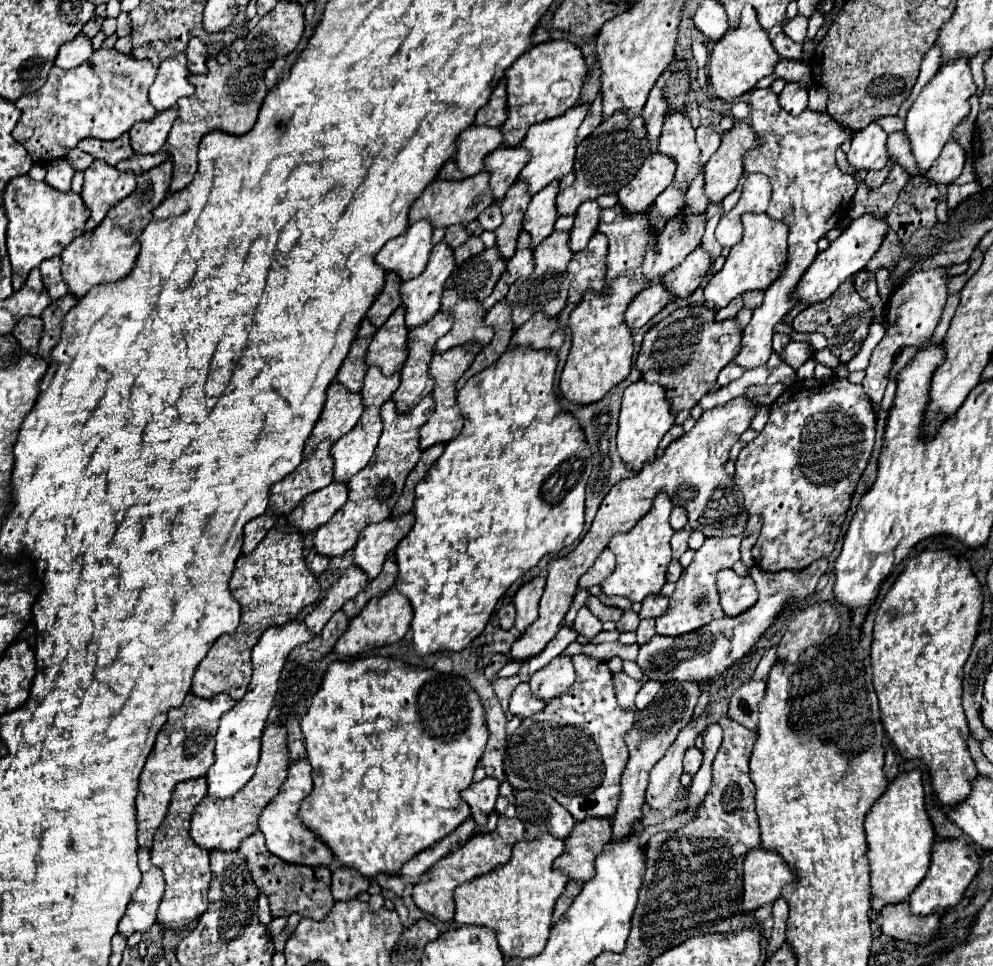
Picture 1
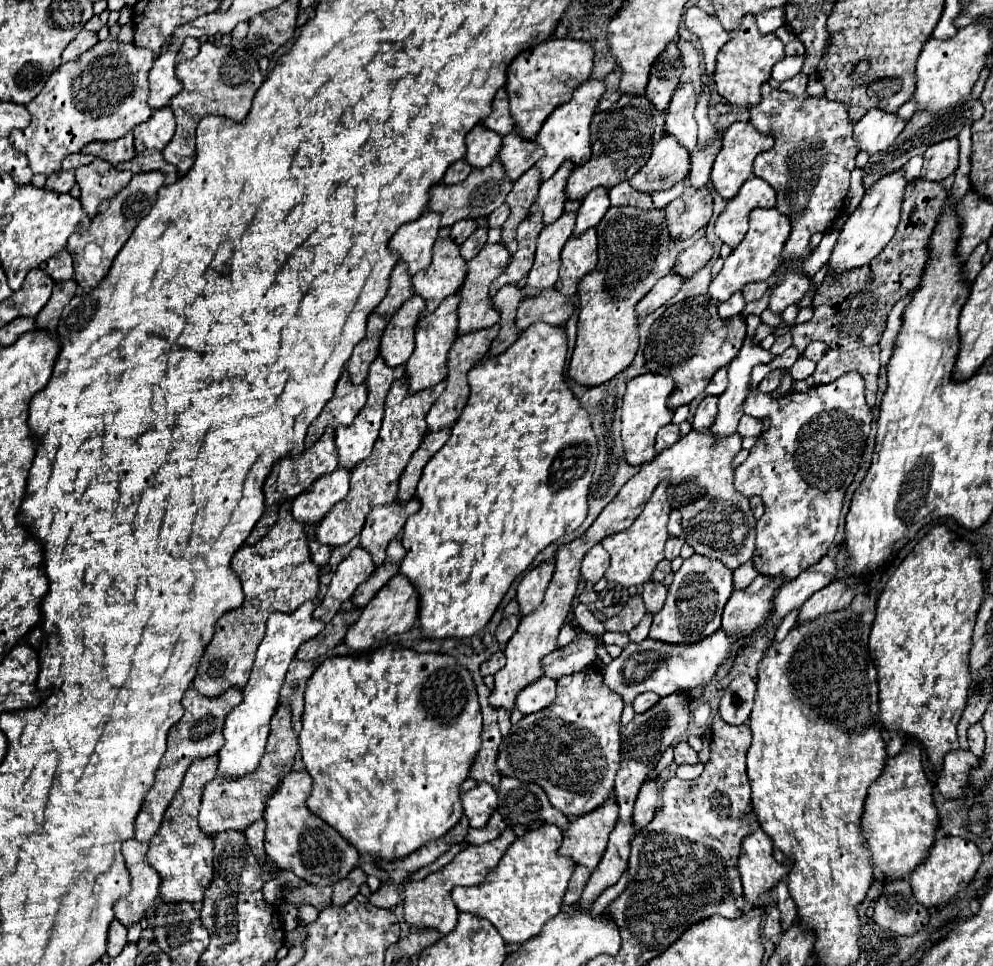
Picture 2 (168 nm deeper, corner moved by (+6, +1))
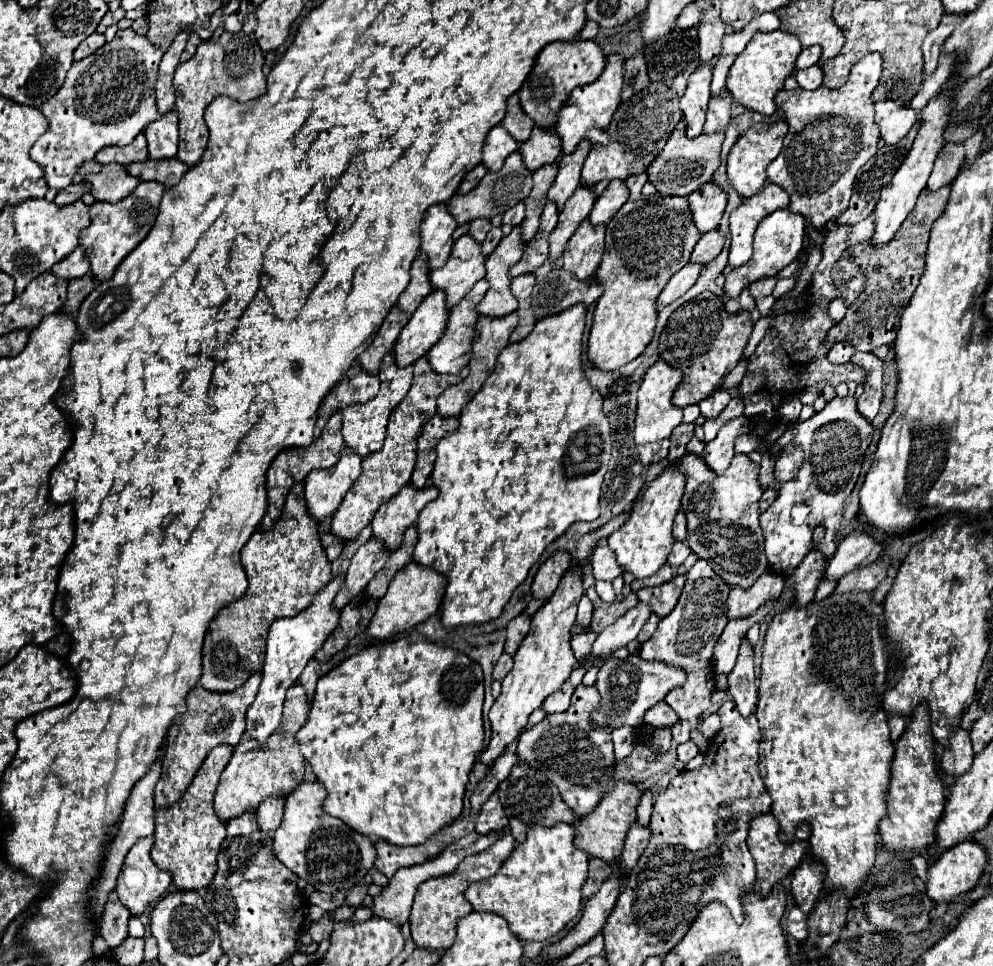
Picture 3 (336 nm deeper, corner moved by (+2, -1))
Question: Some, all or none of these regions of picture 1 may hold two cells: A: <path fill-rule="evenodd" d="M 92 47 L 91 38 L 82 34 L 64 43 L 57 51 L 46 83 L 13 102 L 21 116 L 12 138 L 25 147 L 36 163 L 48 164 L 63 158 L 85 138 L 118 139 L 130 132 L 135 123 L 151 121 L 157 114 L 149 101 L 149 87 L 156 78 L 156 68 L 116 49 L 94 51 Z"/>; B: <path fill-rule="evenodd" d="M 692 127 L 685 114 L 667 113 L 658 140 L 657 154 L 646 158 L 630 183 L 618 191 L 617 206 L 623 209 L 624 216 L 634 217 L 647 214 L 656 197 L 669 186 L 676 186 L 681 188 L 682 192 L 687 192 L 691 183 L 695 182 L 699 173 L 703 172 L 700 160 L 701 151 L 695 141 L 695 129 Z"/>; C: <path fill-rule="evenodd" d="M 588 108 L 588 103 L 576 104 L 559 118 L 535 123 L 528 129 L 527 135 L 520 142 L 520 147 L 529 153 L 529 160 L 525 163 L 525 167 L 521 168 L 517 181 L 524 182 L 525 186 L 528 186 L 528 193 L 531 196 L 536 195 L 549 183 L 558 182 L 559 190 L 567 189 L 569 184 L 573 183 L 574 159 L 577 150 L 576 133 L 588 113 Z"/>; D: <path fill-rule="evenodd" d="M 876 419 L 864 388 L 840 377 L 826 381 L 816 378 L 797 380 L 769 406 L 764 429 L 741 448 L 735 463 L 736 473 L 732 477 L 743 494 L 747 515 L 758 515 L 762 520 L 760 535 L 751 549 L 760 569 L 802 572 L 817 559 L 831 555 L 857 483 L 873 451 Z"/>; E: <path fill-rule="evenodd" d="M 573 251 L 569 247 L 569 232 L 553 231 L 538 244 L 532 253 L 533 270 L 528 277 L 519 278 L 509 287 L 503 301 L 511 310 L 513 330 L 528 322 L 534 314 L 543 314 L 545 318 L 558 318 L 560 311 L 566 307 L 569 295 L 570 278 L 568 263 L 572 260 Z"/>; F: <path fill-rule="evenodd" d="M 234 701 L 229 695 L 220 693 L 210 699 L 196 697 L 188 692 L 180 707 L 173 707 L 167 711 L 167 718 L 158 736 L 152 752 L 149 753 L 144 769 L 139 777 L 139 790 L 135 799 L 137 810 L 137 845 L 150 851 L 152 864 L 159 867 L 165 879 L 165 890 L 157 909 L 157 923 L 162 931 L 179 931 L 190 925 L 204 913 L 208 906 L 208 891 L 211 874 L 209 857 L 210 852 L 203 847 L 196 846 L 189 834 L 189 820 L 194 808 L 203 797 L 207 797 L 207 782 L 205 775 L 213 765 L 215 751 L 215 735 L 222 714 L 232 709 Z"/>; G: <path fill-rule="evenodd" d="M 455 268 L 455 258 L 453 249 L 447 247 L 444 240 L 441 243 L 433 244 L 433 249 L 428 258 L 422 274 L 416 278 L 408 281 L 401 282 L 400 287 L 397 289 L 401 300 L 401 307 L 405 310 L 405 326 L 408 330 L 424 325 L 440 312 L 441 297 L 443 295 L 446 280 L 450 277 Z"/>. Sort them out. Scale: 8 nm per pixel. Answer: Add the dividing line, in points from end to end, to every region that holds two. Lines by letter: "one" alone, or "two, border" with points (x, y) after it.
A: two, border (94, 51), (84, 62), (71, 68), (54, 66)
B: two, border (657, 153), (665, 154), (675, 165), (671, 185)
C: one
D: one
E: one
F: two, border (204, 777), (181, 780), (175, 785), (165, 815), (154, 832), (149, 850)
G: one

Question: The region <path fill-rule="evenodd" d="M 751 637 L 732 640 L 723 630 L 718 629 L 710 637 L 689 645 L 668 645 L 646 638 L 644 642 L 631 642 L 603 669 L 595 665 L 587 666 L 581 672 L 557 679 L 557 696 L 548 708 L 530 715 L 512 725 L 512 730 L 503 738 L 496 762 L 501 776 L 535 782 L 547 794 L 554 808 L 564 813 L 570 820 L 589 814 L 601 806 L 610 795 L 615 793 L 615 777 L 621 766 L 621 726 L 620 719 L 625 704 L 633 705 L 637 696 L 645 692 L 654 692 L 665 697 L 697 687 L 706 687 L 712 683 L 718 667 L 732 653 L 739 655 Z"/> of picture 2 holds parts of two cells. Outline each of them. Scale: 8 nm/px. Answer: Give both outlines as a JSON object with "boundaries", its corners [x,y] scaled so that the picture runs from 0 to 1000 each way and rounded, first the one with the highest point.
{"boundaries":[[[[723,651],[715,659],[694,668],[673,668],[651,660],[649,665],[635,665],[626,673],[626,677],[618,681],[606,693],[608,709],[615,717],[622,718],[629,729],[637,730],[641,720],[650,716],[659,716],[670,722],[675,718],[688,716],[702,711],[711,711],[717,707],[723,690],[737,676],[744,678],[756,659],[737,663],[728,652]]],[[[594,688],[585,696],[561,703],[558,728],[544,737],[528,740],[524,747],[516,751],[514,759],[507,764],[499,789],[505,803],[542,811],[550,819],[556,834],[574,849],[593,843],[619,821],[619,804],[625,793],[624,744],[629,727],[611,713],[605,695]]]]}

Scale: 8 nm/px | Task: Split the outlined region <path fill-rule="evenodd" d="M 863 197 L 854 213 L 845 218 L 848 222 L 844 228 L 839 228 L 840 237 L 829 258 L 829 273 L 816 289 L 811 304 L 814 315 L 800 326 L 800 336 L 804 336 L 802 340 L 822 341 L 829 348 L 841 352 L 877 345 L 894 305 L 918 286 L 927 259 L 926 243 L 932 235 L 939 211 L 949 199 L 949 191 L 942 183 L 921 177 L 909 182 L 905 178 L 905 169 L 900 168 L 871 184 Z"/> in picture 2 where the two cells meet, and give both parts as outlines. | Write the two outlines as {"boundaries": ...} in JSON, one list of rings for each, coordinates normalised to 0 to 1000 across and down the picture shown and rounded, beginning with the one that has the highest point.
{"boundaries":[[[[906,174],[872,196],[866,212],[856,224],[852,225],[850,236],[846,234],[846,245],[838,259],[835,269],[835,283],[846,283],[851,280],[867,278],[875,274],[880,266],[898,248],[901,238],[906,231],[908,210],[911,195],[915,187],[911,184],[911,175]]],[[[927,183],[915,188],[911,195],[906,231],[898,248],[875,274],[832,285],[821,301],[817,315],[820,322],[818,330],[806,337],[806,348],[810,348],[808,352],[828,353],[835,360],[847,364],[883,357],[900,316],[925,294],[934,268],[933,252],[953,206],[956,206],[956,198],[949,189]]]]}

